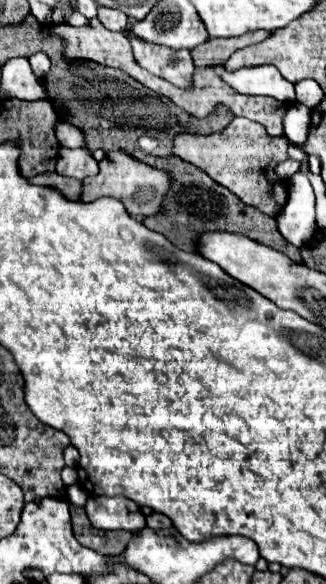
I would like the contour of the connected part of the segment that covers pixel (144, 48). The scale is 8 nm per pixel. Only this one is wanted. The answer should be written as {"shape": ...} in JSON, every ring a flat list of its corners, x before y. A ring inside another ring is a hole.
{"shape":[[131,38,133,54,139,66,151,74,169,80,177,88,193,88,193,58,189,50,171,50,165,46,153,46,139,38]]}

